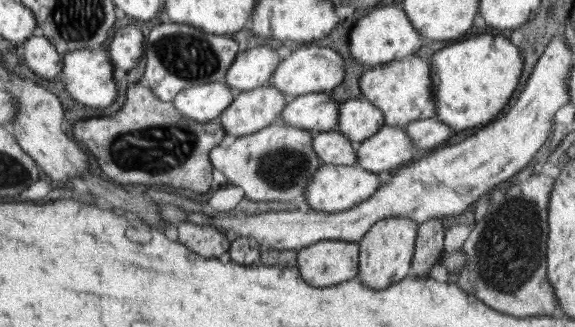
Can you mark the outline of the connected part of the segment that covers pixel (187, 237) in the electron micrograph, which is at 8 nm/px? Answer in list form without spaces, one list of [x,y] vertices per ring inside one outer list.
[[[184,222],[177,226],[180,242],[191,247],[196,254],[204,258],[218,258],[220,254],[228,252],[231,241],[216,227],[200,227],[194,223]]]

